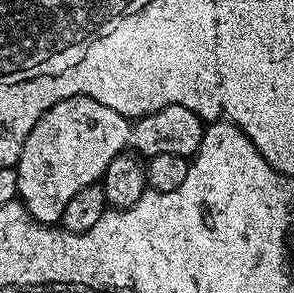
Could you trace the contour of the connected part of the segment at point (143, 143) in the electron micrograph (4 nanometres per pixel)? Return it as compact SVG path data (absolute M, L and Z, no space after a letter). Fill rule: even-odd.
M84 93L57 100L36 122L16 164L18 196L29 215L39 223L60 222L72 197L87 185L100 182L107 165L119 152L131 150L146 158L172 153L191 159L205 136L201 116L186 106L165 106L163 110L131 120Z

